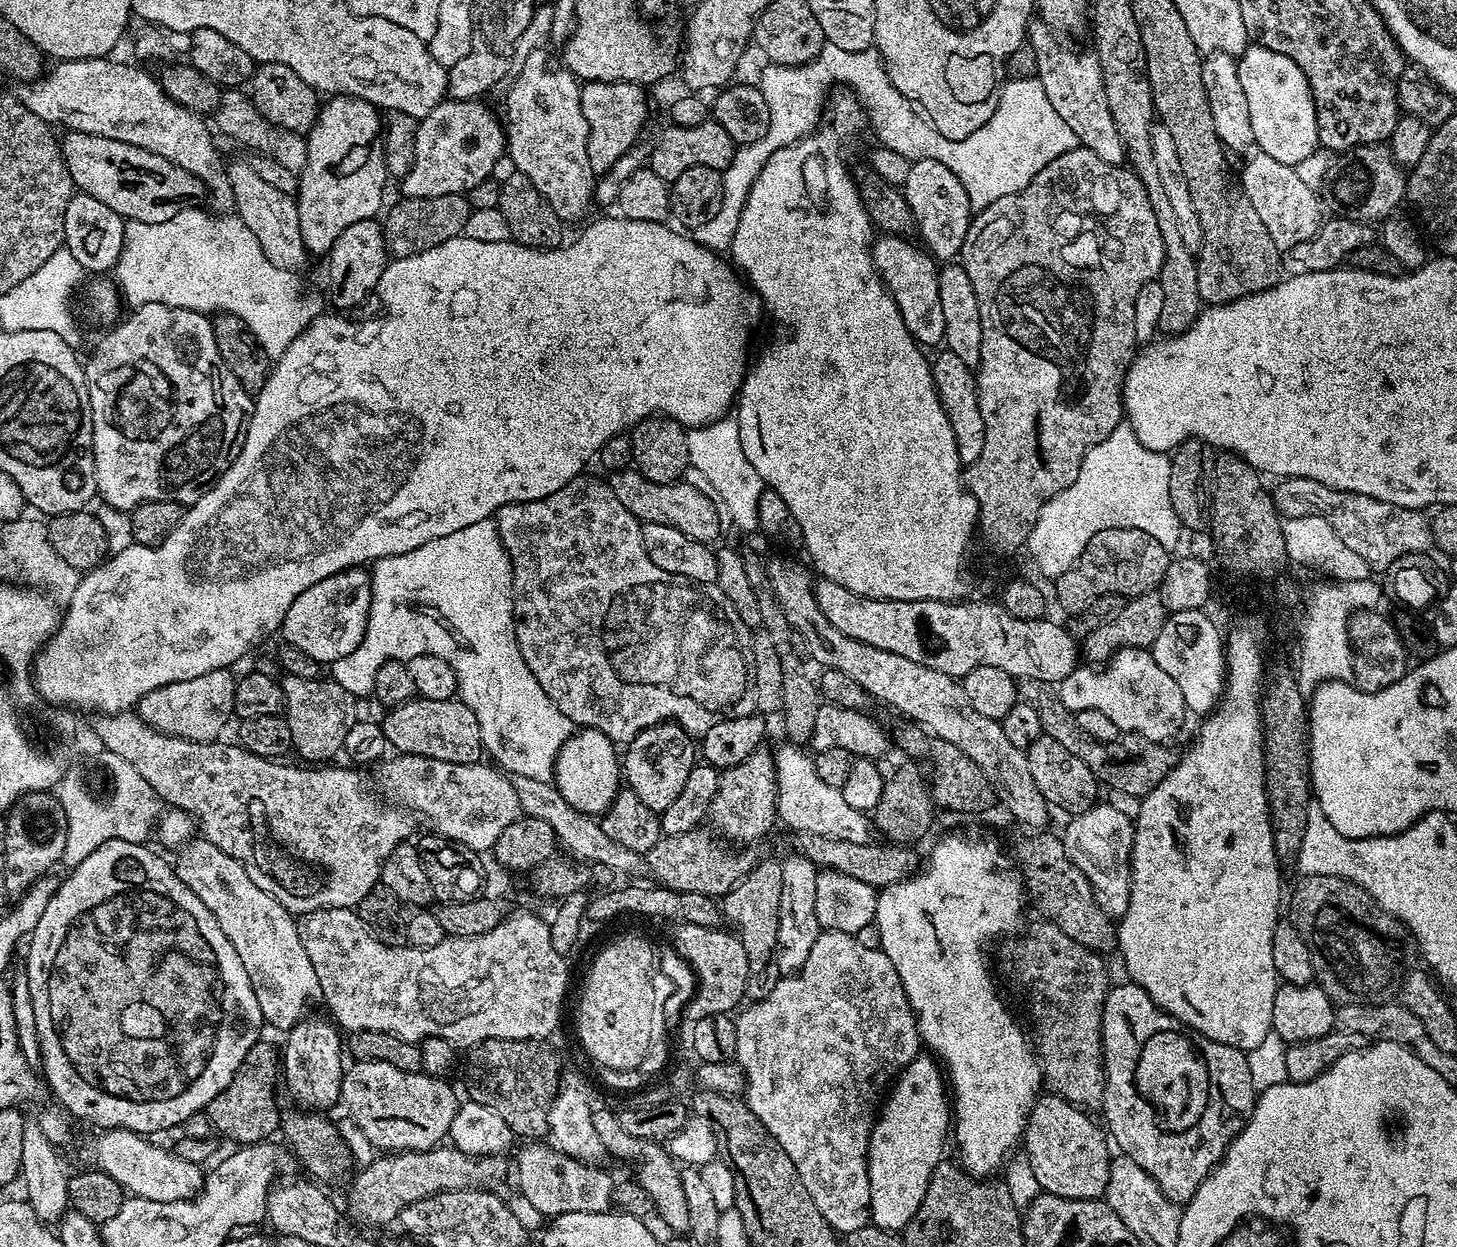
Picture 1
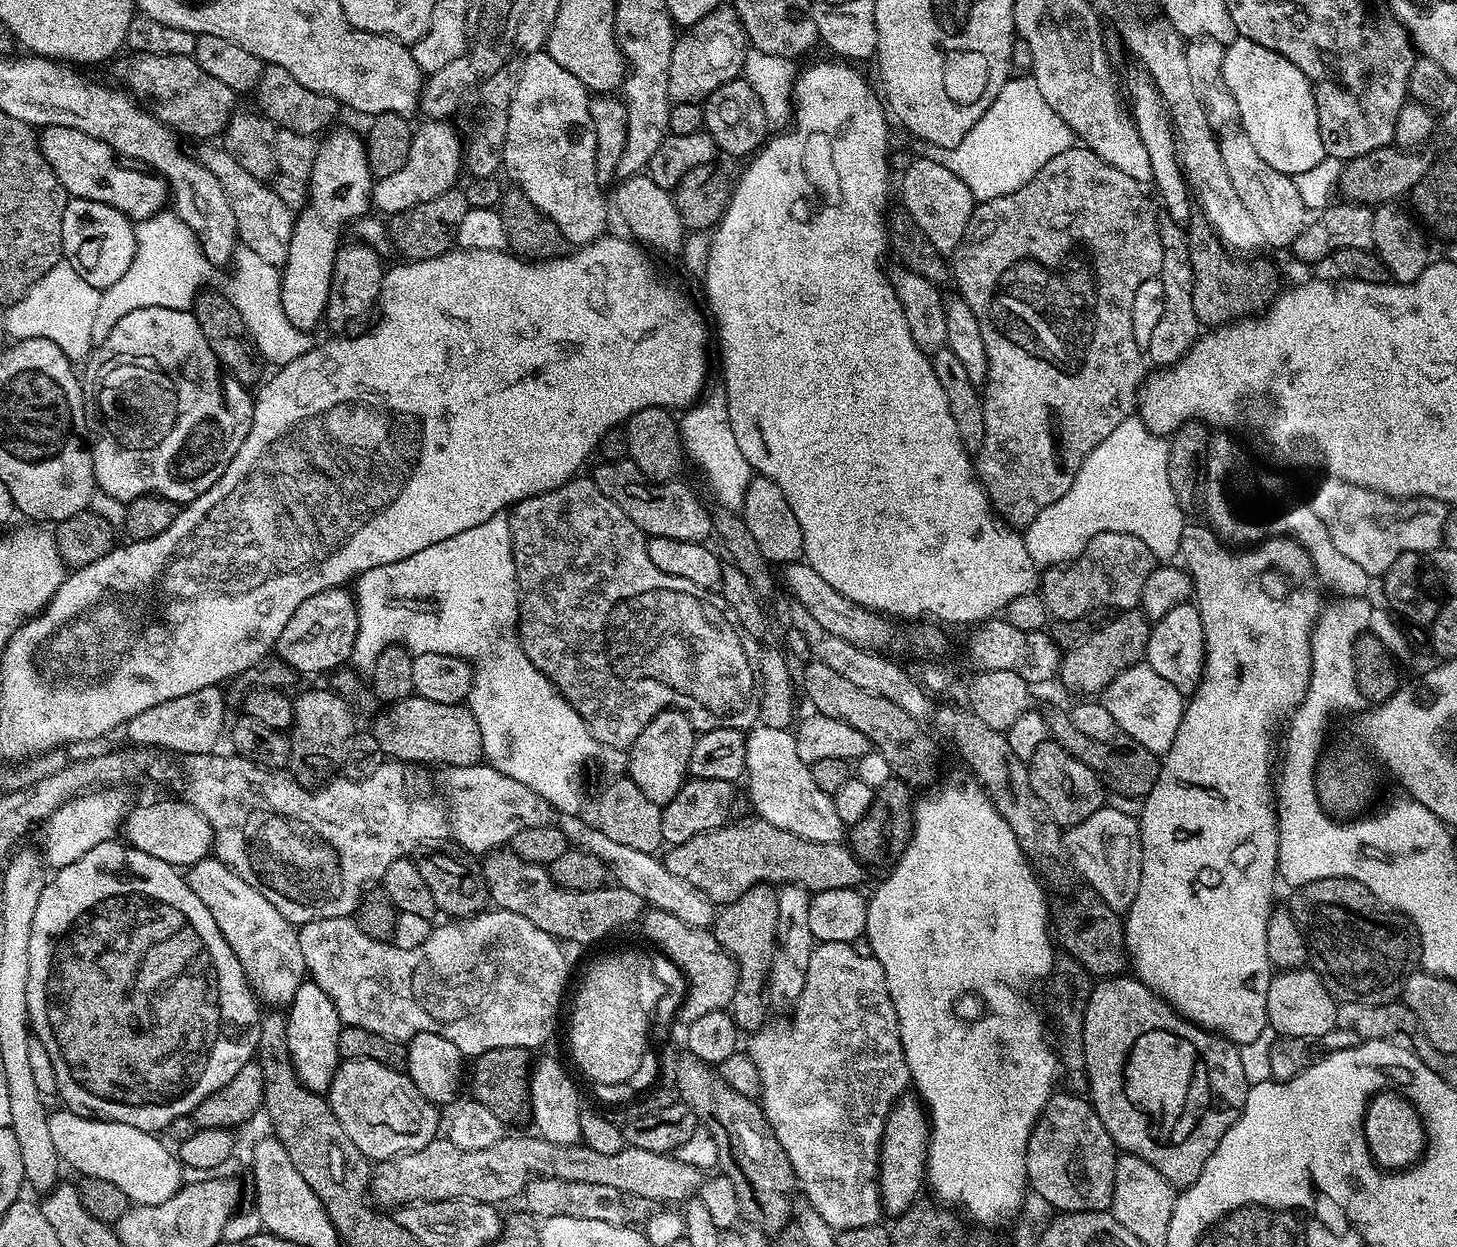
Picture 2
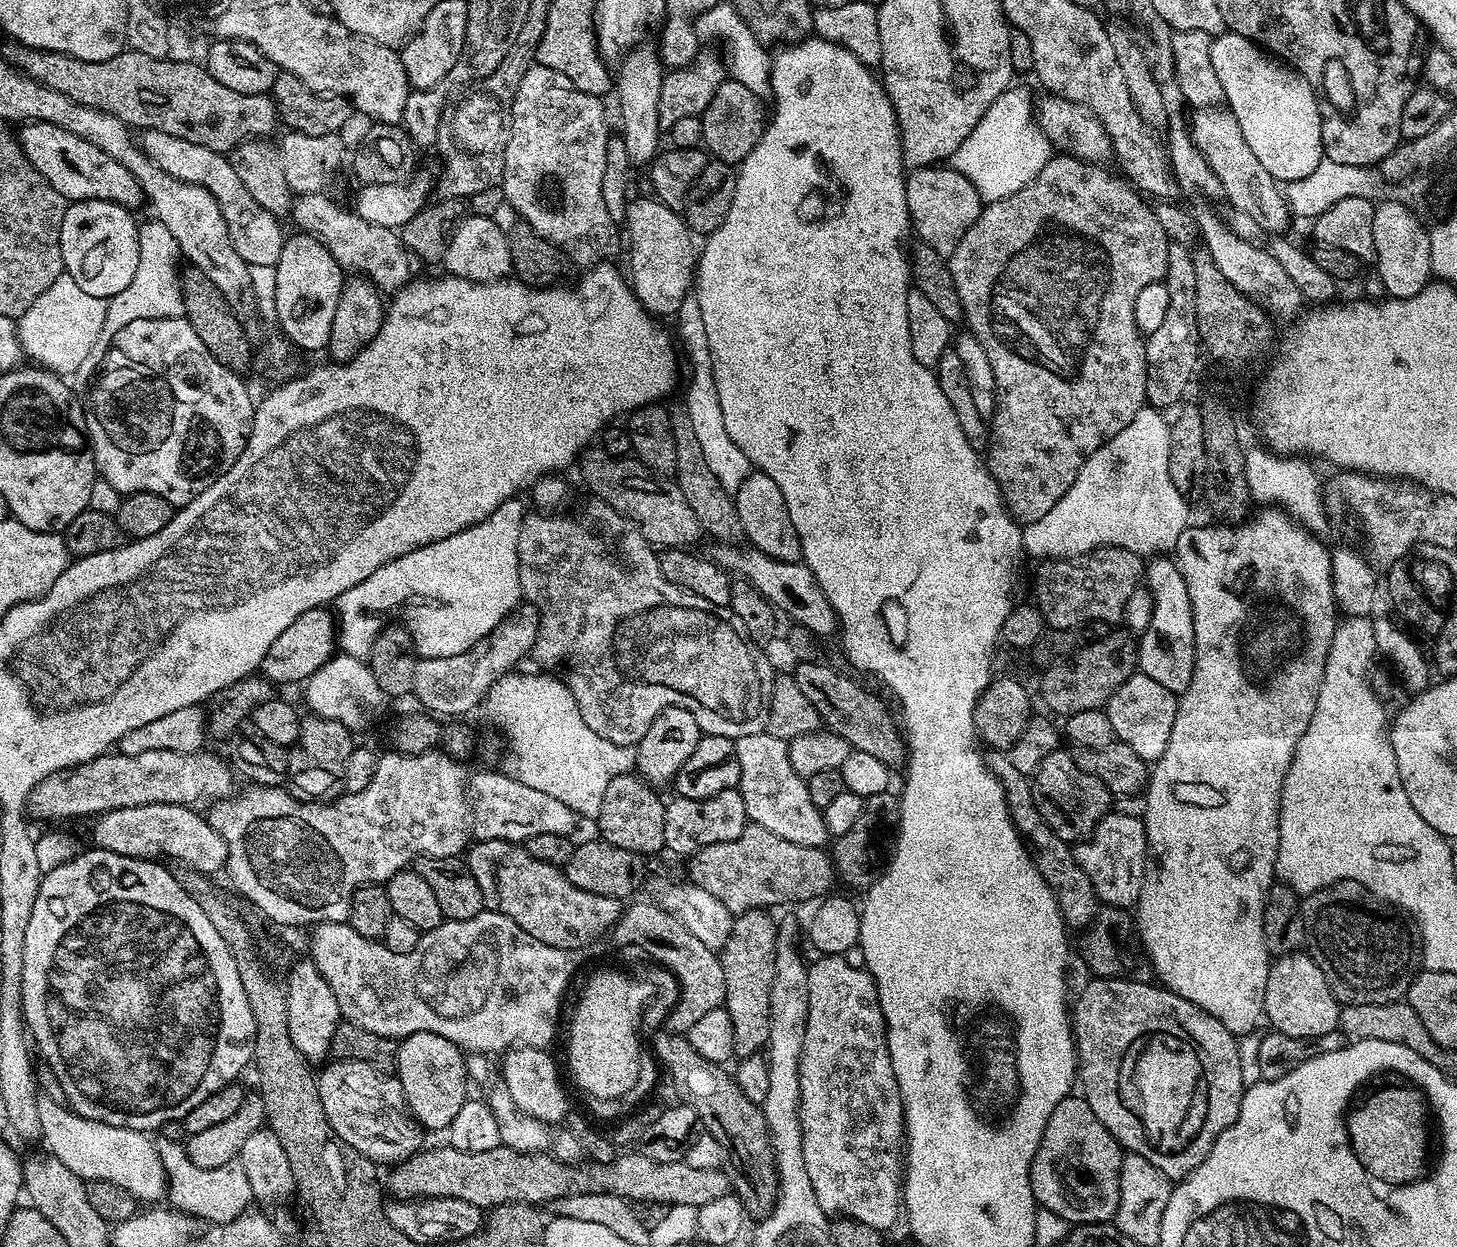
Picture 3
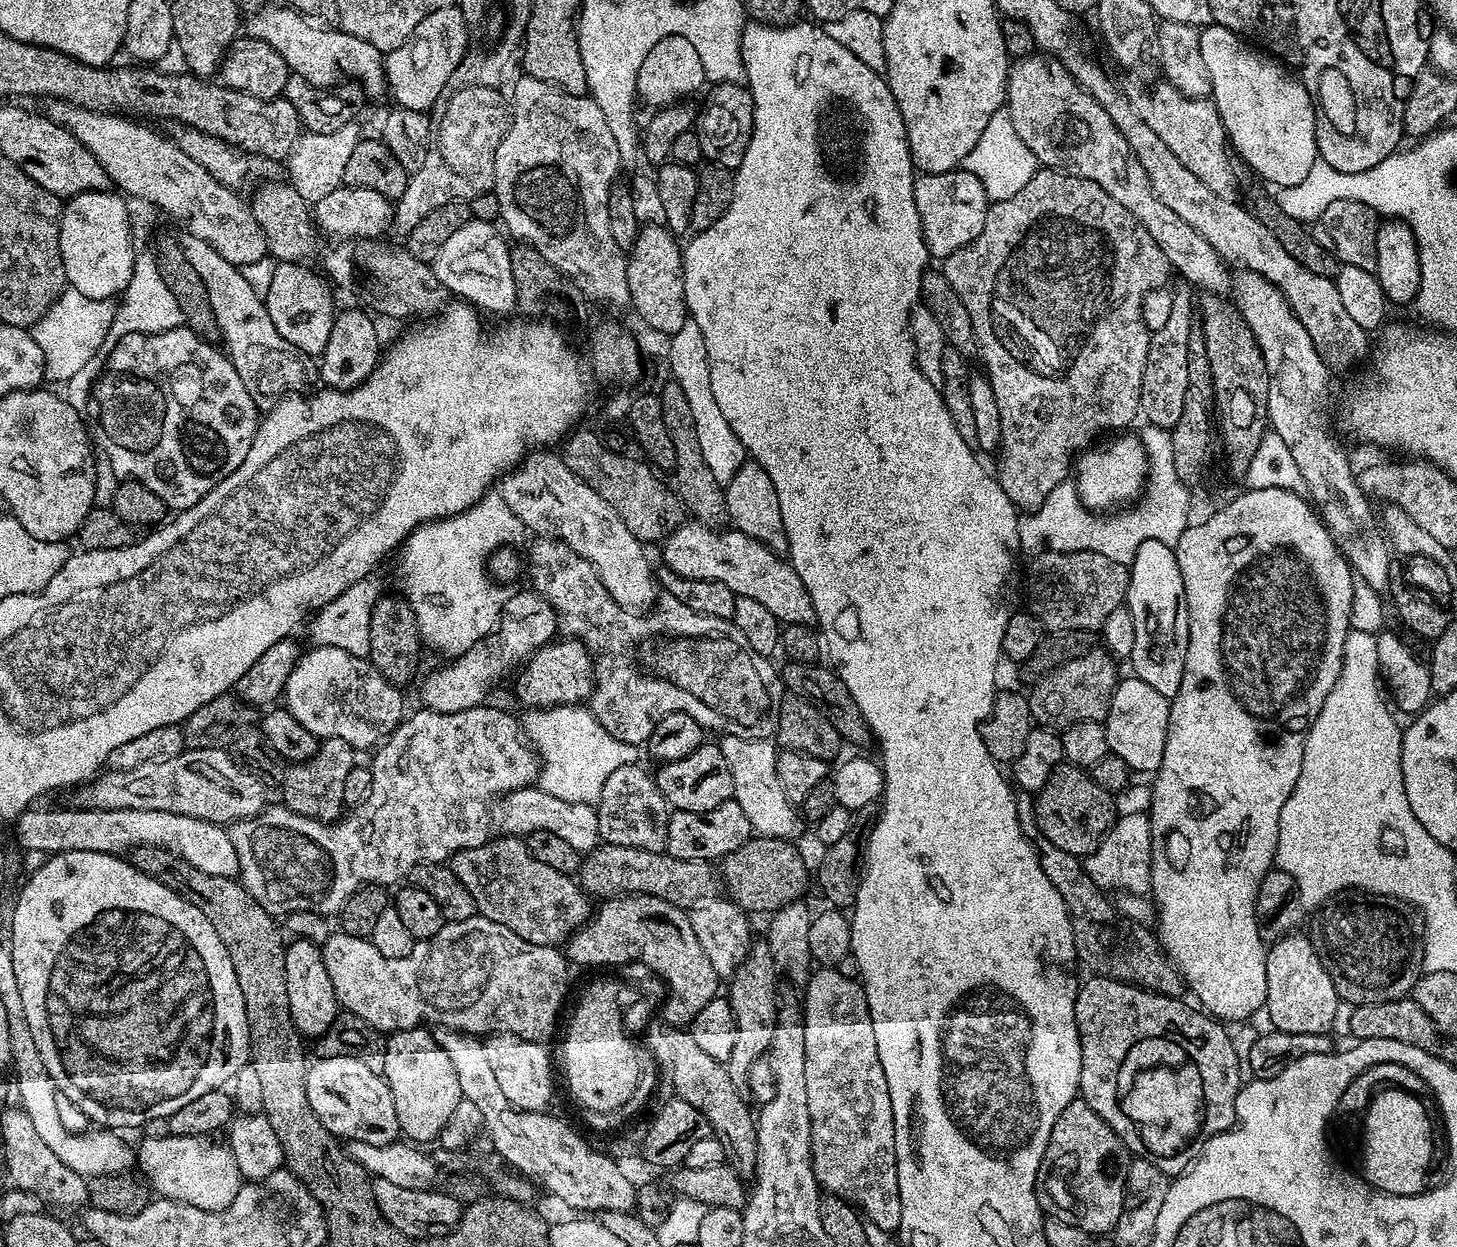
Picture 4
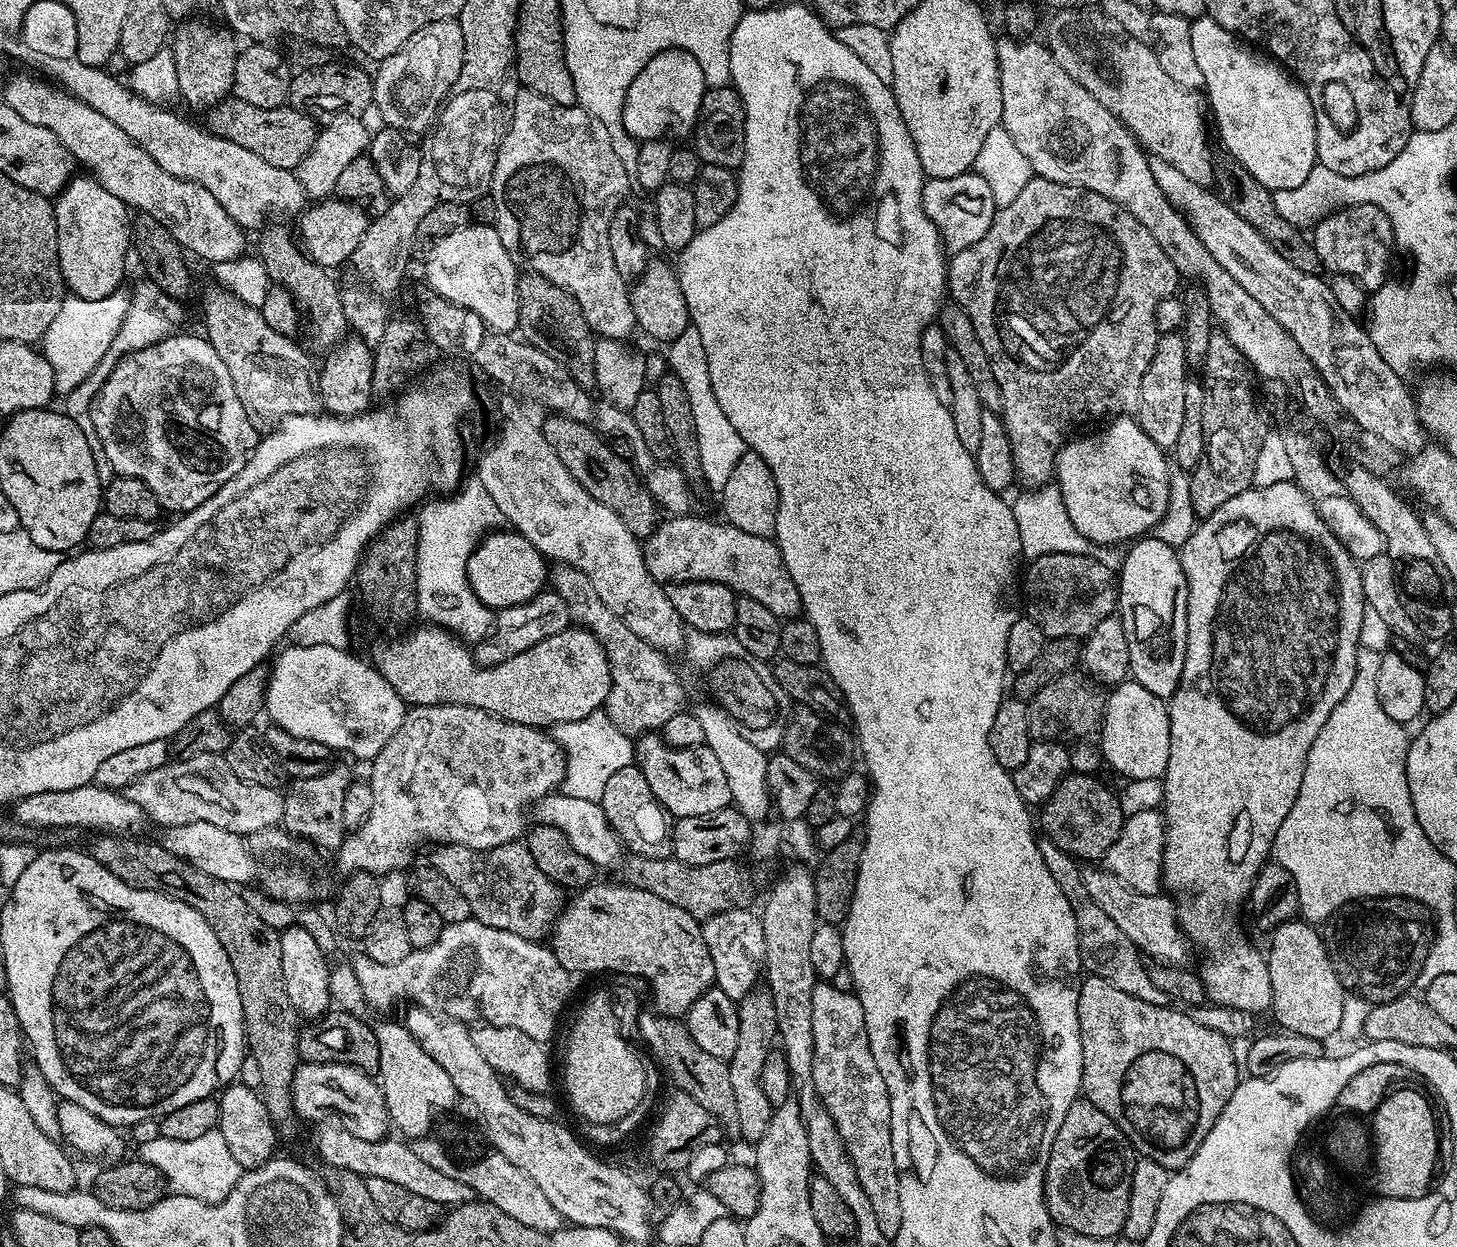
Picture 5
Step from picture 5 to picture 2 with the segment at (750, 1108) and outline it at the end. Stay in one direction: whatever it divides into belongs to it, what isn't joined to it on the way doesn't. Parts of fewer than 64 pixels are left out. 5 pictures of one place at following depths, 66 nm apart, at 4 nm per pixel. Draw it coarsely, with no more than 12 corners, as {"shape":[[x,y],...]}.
{"shape":[[777,889],[717,911],[716,941],[738,966],[737,1029],[765,1023],[778,930]]}

